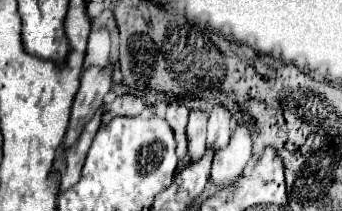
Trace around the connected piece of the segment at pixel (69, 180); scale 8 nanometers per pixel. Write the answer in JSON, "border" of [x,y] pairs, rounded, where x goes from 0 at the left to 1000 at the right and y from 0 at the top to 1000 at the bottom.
{"border":[[[287,521],[275,569],[263,569],[263,588],[251,597],[251,616],[234,635],[228,673],[211,701],[170,711],[164,758],[158,758],[158,815],[175,844],[175,891],[170,891],[175,910],[211,891],[234,853],[234,806],[246,787],[246,749],[257,730],[275,635],[287,626],[287,597],[292,597],[292,540],[298,540],[298,521]]]}

